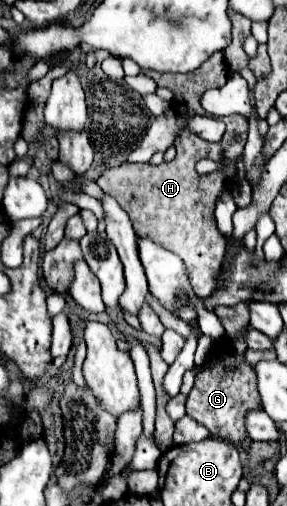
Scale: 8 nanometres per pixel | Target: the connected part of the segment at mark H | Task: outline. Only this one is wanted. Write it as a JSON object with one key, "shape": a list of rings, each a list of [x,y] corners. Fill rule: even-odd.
{"shape":[[[234,114],[234,116],[224,116],[224,124],[226,124],[226,134],[224,134],[224,140],[220,140],[220,142],[216,142],[216,144],[210,144],[210,142],[206,142],[206,140],[200,140],[200,138],[198,138],[198,136],[194,136],[194,133],[190,133],[190,131],[184,130],[184,132],[182,132],[182,134],[180,134],[180,136],[178,136],[178,138],[176,138],[176,140],[175,140],[174,145],[176,148],[177,155],[172,162],[163,163],[158,166],[152,166],[149,163],[125,162],[117,168],[112,168],[110,170],[106,170],[100,176],[100,178],[98,178],[98,180],[96,180],[96,182],[98,182],[98,186],[100,186],[100,188],[102,188],[102,190],[104,190],[104,192],[106,192],[106,194],[110,194],[110,196],[112,196],[112,198],[116,198],[116,202],[118,202],[118,204],[120,204],[120,206],[122,206],[122,208],[124,208],[124,210],[126,210],[126,212],[128,212],[128,216],[130,216],[130,220],[132,220],[132,226],[134,226],[134,230],[136,230],[136,234],[138,234],[138,236],[140,236],[140,238],[144,238],[144,236],[148,236],[148,238],[152,238],[152,240],[154,240],[154,242],[156,242],[156,244],[158,244],[158,246],[162,246],[162,248],[166,248],[166,250],[170,250],[170,252],[174,252],[174,254],[176,254],[176,256],[180,256],[180,258],[182,258],[182,262],[184,262],[184,264],[186,264],[186,272],[188,272],[188,278],[190,278],[190,284],[192,284],[192,290],[194,290],[194,294],[196,294],[196,296],[198,296],[198,298],[206,298],[206,296],[210,296],[210,294],[212,294],[212,290],[214,290],[214,274],[218,274],[218,270],[220,270],[220,266],[222,266],[222,260],[224,260],[224,254],[226,254],[226,238],[224,238],[224,236],[222,236],[222,234],[220,234],[220,232],[218,232],[216,220],[214,220],[214,208],[216,208],[216,200],[218,200],[218,198],[220,198],[220,196],[222,196],[222,192],[224,192],[224,190],[226,190],[226,180],[228,180],[228,178],[226,178],[226,174],[224,174],[224,170],[222,170],[222,168],[224,168],[224,166],[228,166],[228,164],[230,164],[230,162],[234,162],[234,160],[238,160],[238,158],[240,158],[240,156],[242,156],[242,150],[244,150],[244,144],[246,144],[246,140],[244,140],[244,132],[246,132],[246,136],[248,136],[248,118],[244,118],[244,116],[238,116],[238,114]],[[202,158],[210,158],[210,160],[214,160],[214,162],[220,162],[220,164],[222,164],[222,168],[220,168],[220,170],[216,170],[216,172],[212,172],[212,174],[206,174],[206,176],[202,176],[202,174],[198,174],[198,172],[196,172],[196,162],[198,162],[198,160],[202,160]],[[142,188],[146,188],[146,190],[148,190],[148,192],[146,192],[146,194],[142,194],[142,192],[140,192],[140,190],[142,190]]]}

